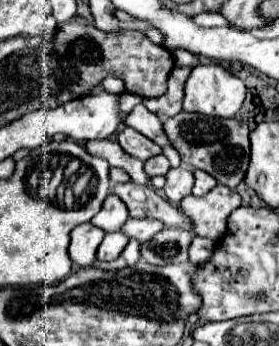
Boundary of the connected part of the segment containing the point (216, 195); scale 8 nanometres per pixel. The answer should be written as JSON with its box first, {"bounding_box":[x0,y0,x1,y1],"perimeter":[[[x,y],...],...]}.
{"bounding_box":[180,185,240,241],"perimeter":[[[216,185],[210,193],[202,197],[188,195],[180,201],[180,209],[192,221],[194,233],[198,237],[208,237],[218,241],[226,233],[228,215],[240,207],[240,195],[224,185]]]}

